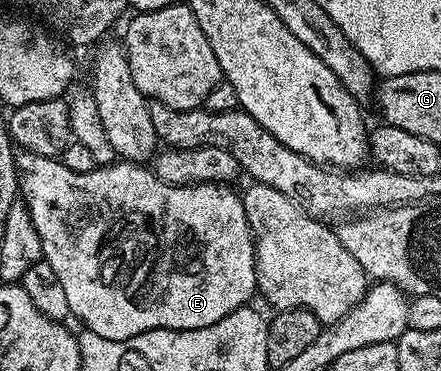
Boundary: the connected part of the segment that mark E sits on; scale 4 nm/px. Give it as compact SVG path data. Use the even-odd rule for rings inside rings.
M21 151L16 156L16 166L18 196L28 208L30 218L34 220L34 230L38 230L43 259L47 260L54 274L58 274L58 282L62 282L62 291L66 293L69 313L73 317L77 316L87 331L112 341L132 342L132 339L140 338L144 332L198 330L202 326L214 326L214 322L226 318L226 314L234 310L245 307L251 301L248 299L252 295L254 297L257 295L254 228L244 208L241 193L235 192L227 183L168 184L156 177L155 172L136 162L117 162L107 166L97 166L89 172L75 172L60 163L59 159L26 151Z

